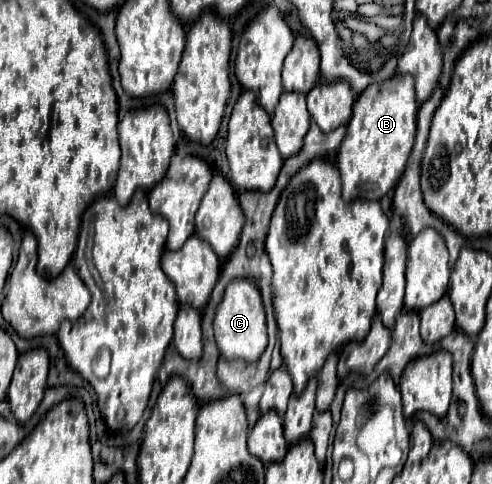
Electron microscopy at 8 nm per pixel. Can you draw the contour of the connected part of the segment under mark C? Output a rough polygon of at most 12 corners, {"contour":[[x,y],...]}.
{"contour":[[235,280],[213,318],[223,360],[259,360],[267,344],[255,280]]}

